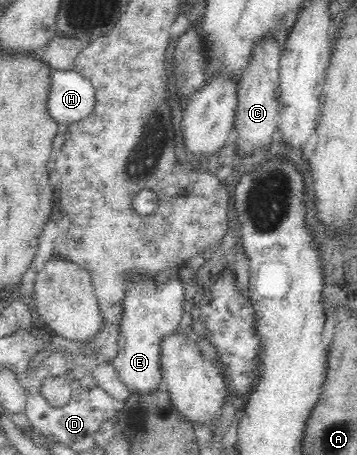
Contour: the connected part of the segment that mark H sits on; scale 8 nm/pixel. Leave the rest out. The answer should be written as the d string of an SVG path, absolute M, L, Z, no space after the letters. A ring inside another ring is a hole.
M53 70L48 111L59 124L85 120L95 110L97 97L91 81L71 70Z

